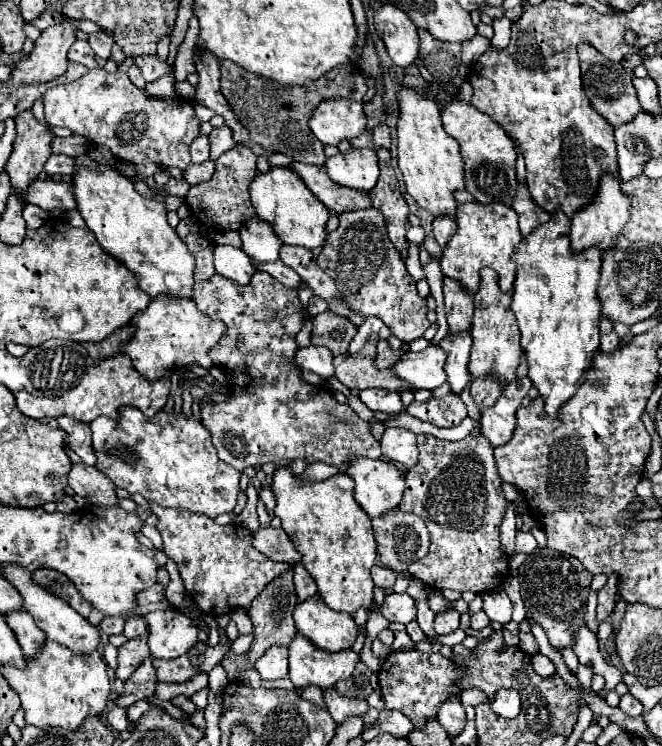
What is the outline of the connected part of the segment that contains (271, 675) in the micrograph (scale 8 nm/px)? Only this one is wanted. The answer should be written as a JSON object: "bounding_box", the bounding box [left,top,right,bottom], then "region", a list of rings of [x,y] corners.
{"bounding_box":[257,646,287,680],"region":[[[287,646],[269,648],[257,662],[257,672],[263,680],[279,680],[287,676]]]}

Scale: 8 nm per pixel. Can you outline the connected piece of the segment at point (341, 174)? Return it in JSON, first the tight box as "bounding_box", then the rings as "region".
{"bounding_box":[325,148,379,190],"region":[[[351,148],[345,154],[335,154],[325,162],[327,174],[333,182],[355,188],[355,190],[371,190],[379,178],[379,164],[375,150],[355,150]]]}

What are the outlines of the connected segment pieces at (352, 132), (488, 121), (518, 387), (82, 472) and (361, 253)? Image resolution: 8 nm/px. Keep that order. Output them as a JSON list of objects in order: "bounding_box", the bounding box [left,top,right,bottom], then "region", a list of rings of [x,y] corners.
[{"bounding_box":[309,98,365,146],"region":[[[349,98],[323,100],[311,112],[309,128],[323,144],[337,146],[341,140],[351,140],[365,130],[363,102]]]},{"bounding_box":[443,100,517,206],"region":[[[453,100],[443,108],[443,126],[449,136],[459,142],[463,164],[465,164],[465,190],[473,194],[473,198],[481,204],[503,202],[511,206],[513,196],[517,192],[517,176],[515,176],[515,146],[509,134],[491,118],[471,108],[469,102]]]},{"bounding_box":[481,378,533,446],"region":[[[529,378],[513,380],[513,384],[505,386],[501,398],[493,404],[493,408],[485,408],[481,412],[481,434],[493,446],[503,446],[511,440],[515,430],[515,412],[531,386],[533,384]]]},{"bounding_box":[67,462,117,506],"region":[[[75,462],[71,466],[67,482],[75,490],[77,496],[87,498],[91,504],[97,504],[97,506],[115,506],[117,504],[115,484],[109,482],[95,466]]]},{"bounding_box":[317,208,429,342],"region":[[[377,208],[343,212],[339,216],[337,230],[329,234],[327,244],[317,256],[317,264],[329,278],[335,280],[351,310],[363,314],[365,318],[381,318],[391,328],[391,334],[403,342],[421,338],[429,328],[427,304],[423,298],[419,298],[415,282],[389,240],[383,214],[377,212]]]}]

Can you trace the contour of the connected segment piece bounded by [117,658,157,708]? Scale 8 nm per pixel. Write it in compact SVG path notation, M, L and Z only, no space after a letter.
M147 658L131 676L129 680L125 680L125 686L123 686L123 696L119 698L119 704L121 708L127 708L129 704L133 704L135 700L141 700L141 698L147 698L155 692L155 686L157 686L157 678L155 678L155 668L151 664L151 658Z

